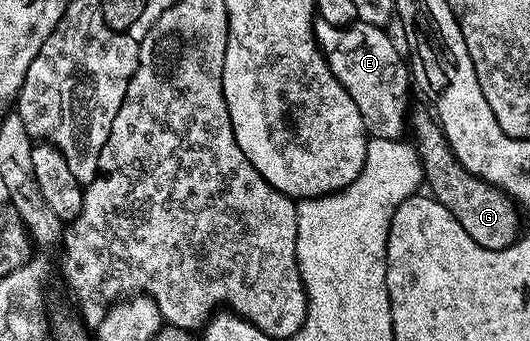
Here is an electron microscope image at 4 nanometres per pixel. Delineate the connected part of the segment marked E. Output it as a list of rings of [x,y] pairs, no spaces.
[[[321,19],[314,23],[314,37],[318,46],[336,79],[348,91],[348,95],[352,95],[352,103],[360,107],[367,134],[397,141],[408,129],[412,70],[403,50],[394,46],[393,39],[386,32],[380,25],[355,23],[343,27]]]

